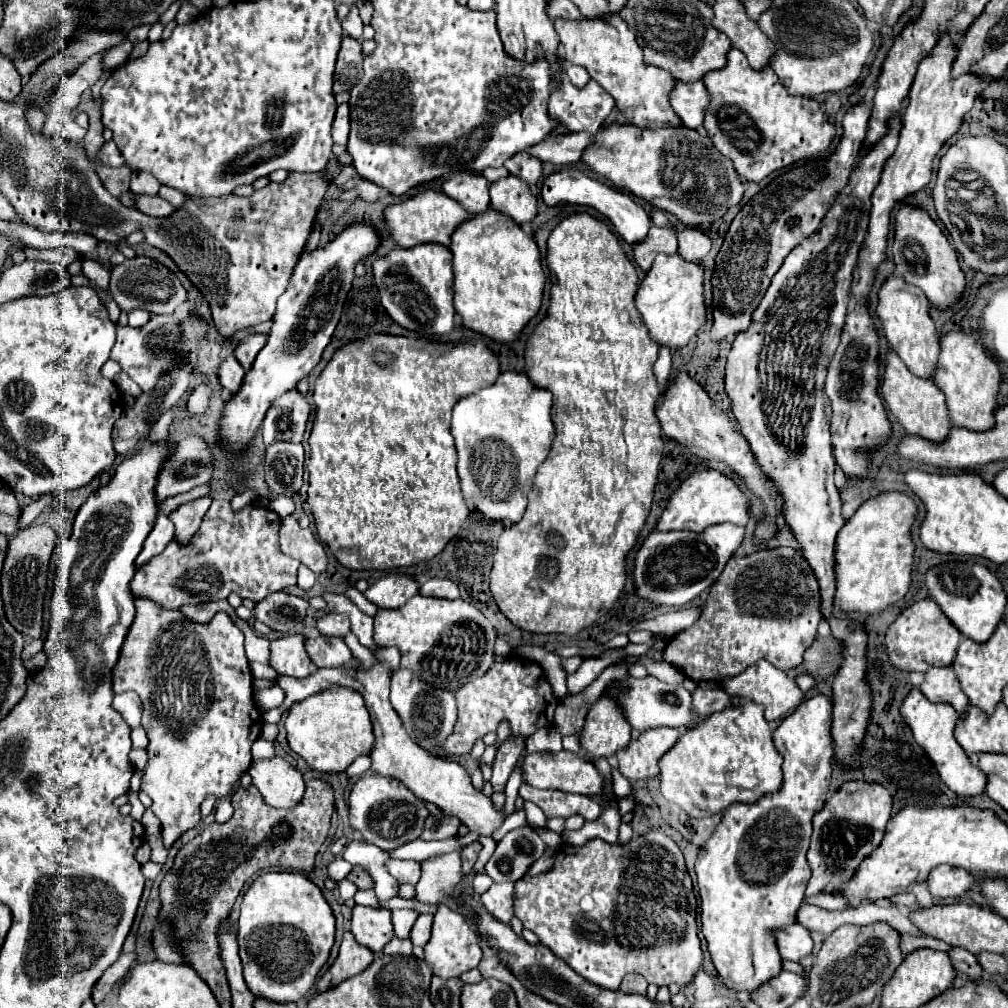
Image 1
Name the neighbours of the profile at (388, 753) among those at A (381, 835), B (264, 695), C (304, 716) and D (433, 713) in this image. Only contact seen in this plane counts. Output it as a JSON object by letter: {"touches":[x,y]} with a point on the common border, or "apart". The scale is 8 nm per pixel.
{"A":{"touches":[400,782]},"B":{"touches":[282,701]},"C":{"touches":[356,692]},"D":{"touches":[402,721]}}

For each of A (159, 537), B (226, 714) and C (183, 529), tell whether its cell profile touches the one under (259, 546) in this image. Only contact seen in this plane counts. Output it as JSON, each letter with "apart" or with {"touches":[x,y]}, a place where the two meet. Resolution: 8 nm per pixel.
{"A":{"touches":[156,555]},"B":{"touches":[156,603]},"C":{"touches":[197,530]}}

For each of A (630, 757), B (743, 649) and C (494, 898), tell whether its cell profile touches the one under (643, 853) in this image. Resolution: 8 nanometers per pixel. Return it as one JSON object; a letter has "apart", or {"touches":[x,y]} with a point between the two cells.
{"A":"apart","B":"apart","C":{"touches":[513,898]}}

